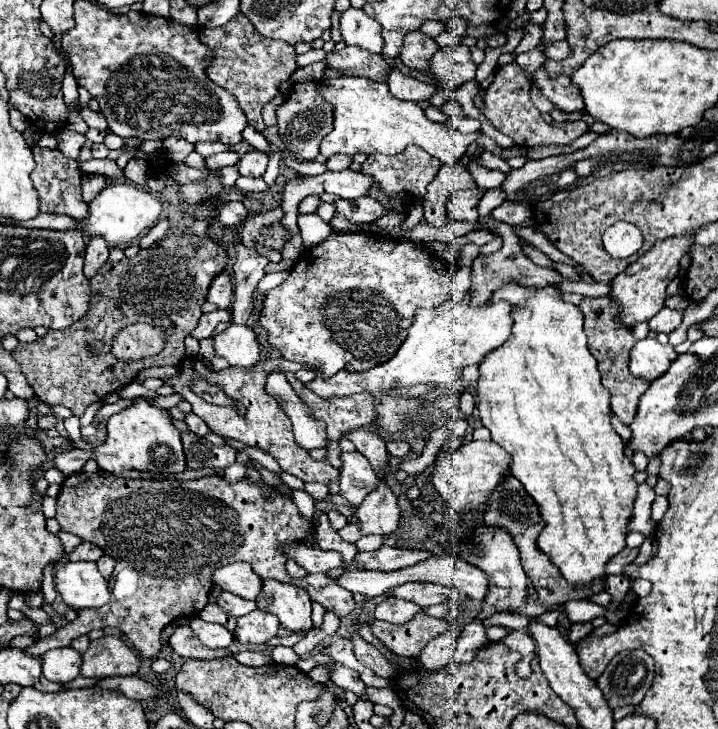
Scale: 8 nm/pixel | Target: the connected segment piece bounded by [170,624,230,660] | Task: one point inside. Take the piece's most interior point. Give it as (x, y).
(184, 643)

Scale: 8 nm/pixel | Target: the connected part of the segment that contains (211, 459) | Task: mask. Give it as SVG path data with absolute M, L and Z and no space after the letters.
M184 432L182 440L184 440L184 452L186 452L188 468L192 468L192 470L198 470L198 468L224 470L226 466L236 462L236 450L228 444L216 446L216 444L206 442L204 438L200 438L192 432Z

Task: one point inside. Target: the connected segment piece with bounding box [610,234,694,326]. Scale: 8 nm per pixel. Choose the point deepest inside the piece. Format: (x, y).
(641, 289)

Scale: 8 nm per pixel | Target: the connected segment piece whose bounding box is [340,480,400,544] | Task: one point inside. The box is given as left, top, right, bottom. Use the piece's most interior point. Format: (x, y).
(379, 514)

